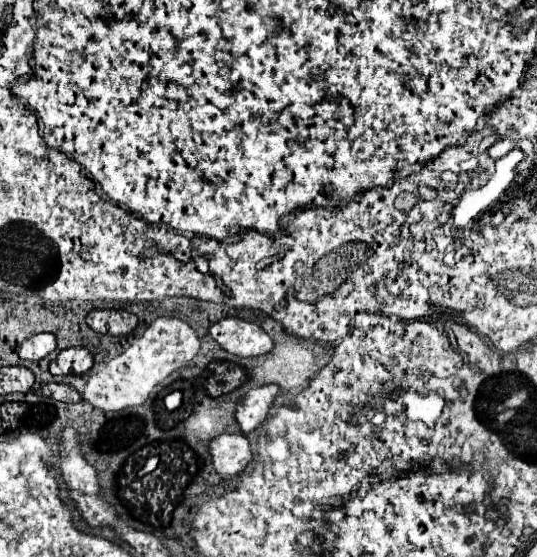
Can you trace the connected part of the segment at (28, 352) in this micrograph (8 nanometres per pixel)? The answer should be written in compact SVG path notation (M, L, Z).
M38 333L28 337L18 351L20 359L28 359L28 361L40 361L44 359L48 353L52 353L56 349L56 337L52 333Z

